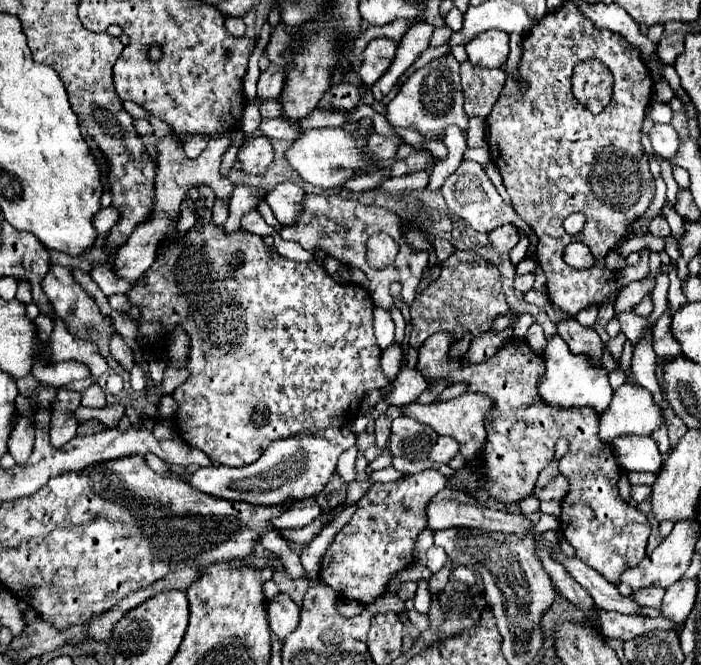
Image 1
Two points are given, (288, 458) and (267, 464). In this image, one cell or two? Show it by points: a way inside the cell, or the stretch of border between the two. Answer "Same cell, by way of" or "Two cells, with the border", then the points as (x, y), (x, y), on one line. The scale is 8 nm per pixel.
Same cell, by way of (279, 451)

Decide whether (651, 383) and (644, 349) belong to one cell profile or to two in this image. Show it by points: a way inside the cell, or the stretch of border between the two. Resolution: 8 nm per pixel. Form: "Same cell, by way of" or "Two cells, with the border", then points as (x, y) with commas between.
Same cell, by way of (644, 366)

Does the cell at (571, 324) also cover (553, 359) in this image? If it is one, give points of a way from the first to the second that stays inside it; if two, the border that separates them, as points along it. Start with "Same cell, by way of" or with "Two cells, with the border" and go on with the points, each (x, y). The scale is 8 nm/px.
Two cells, with the border (557, 334), (562, 337), (565, 344), (568, 344), (568, 349), (573, 354), (584, 354), (590, 358), (593, 366), (603, 366)

